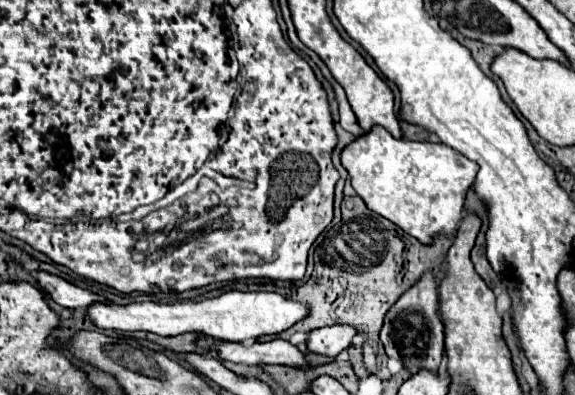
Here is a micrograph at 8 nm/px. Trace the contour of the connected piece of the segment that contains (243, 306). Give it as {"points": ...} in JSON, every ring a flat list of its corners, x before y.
{"points":[[226,292,212,300,200,302,176,302,176,304,156,304,156,302,134,302,120,306,116,302,92,302,88,306,88,316,98,328,114,328,122,332,154,332,160,336,176,336,186,332,204,332,220,340,244,342,256,340,262,334,278,334,308,314,308,306,288,300,272,292]]}

